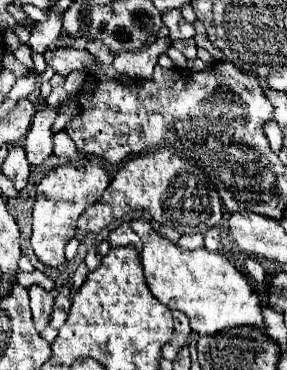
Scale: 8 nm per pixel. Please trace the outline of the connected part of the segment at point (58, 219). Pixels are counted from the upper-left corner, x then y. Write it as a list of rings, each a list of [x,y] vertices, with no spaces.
[[[62,164],[54,168],[48,178],[42,178],[42,182],[38,184],[34,212],[32,212],[34,214],[32,248],[44,266],[58,268],[66,262],[64,246],[76,234],[76,220],[88,206],[100,200],[106,186],[108,186],[108,174],[98,164],[86,164],[82,168],[76,168],[72,164]]]

